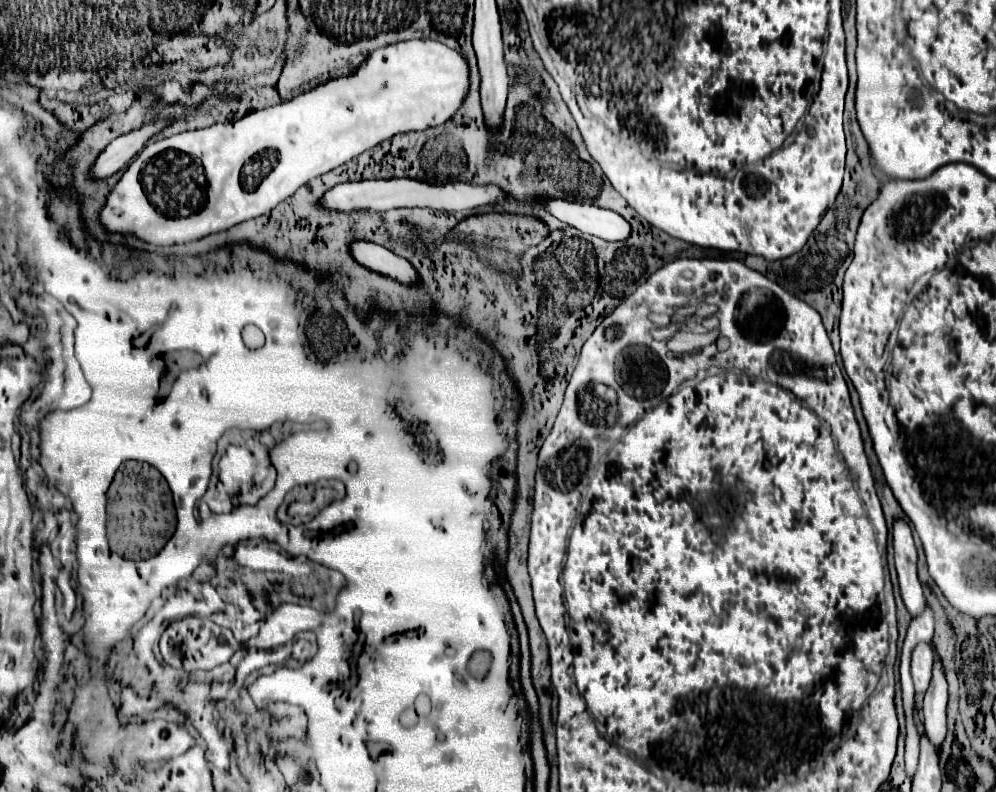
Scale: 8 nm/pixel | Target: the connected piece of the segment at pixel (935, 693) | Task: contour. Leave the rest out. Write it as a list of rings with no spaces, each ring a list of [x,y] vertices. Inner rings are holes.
[[[935,654],[933,656],[933,678],[929,682],[929,688],[925,692],[923,700],[923,724],[925,724],[925,734],[937,748],[941,748],[941,740],[945,738],[945,728],[947,728],[947,682],[941,666],[941,658]]]

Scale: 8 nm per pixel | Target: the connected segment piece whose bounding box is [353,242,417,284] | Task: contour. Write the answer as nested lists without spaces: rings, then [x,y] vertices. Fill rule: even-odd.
[[[353,244],[353,256],[359,264],[377,270],[379,274],[391,276],[403,284],[411,284],[417,282],[417,272],[415,268],[401,256],[389,252],[387,248],[379,246],[379,244]]]

